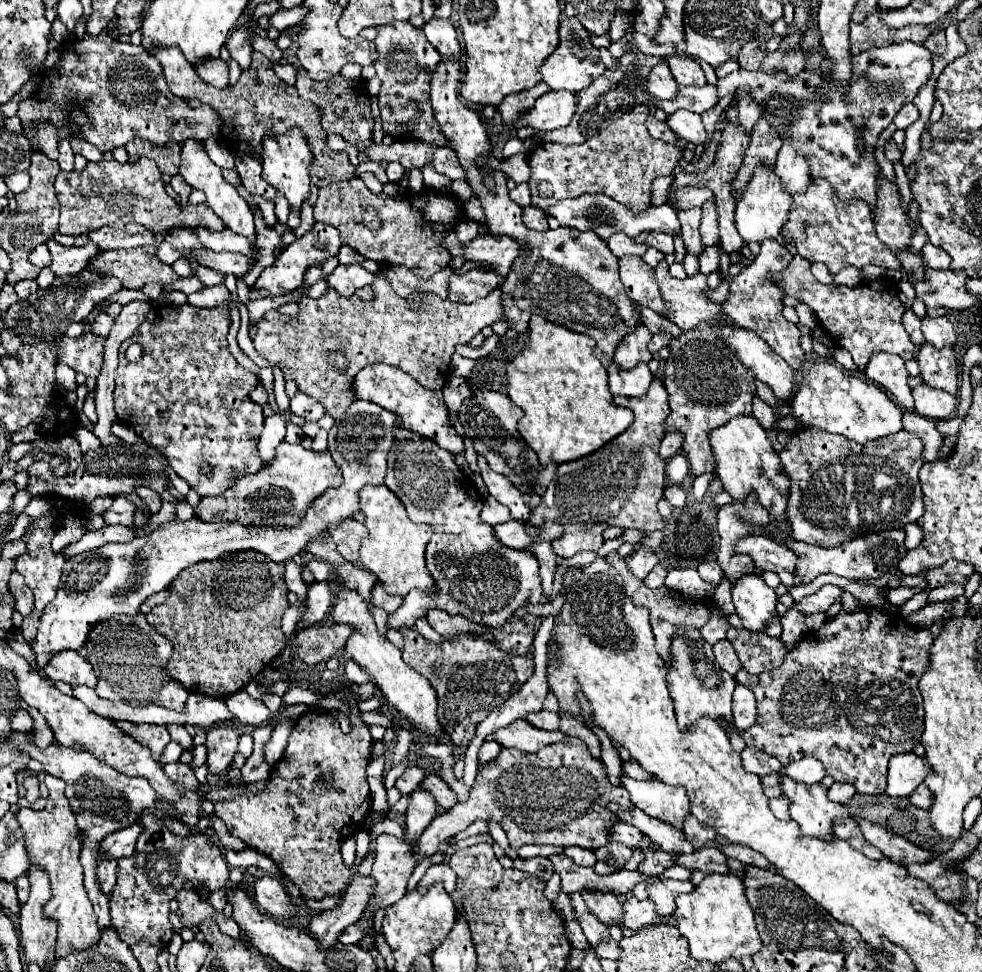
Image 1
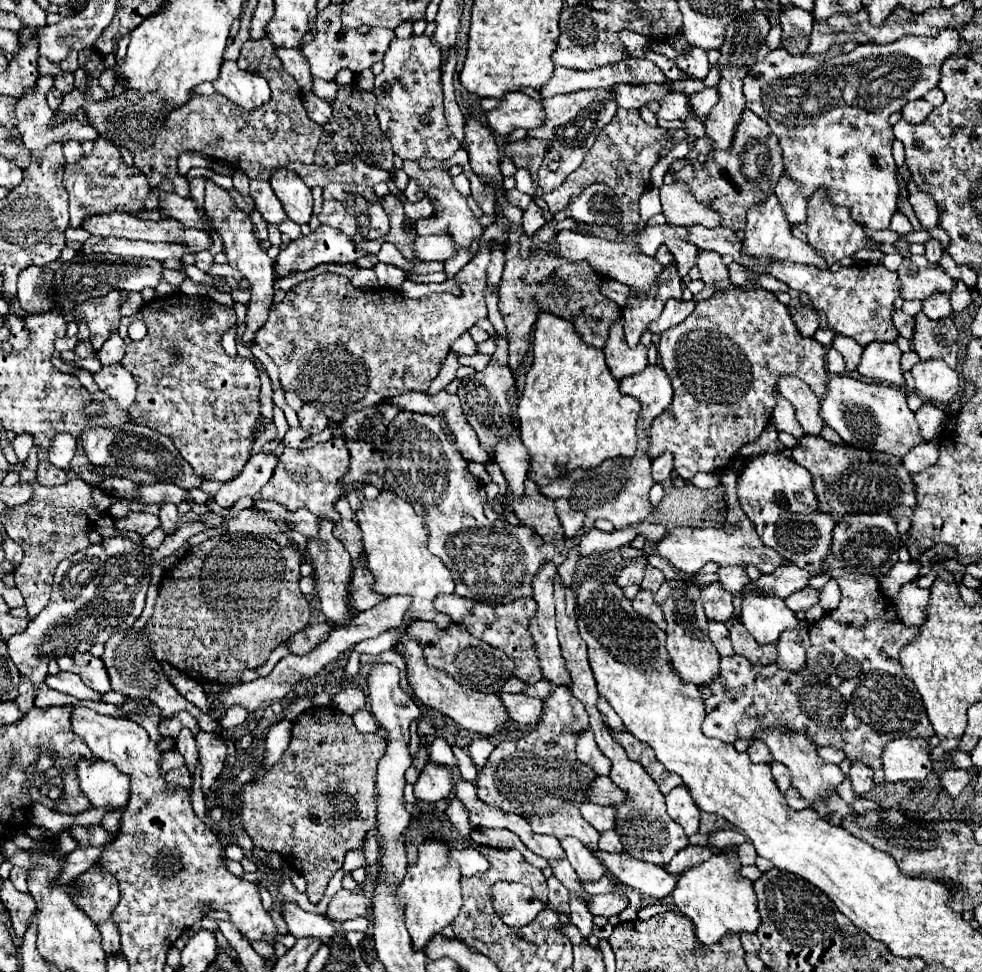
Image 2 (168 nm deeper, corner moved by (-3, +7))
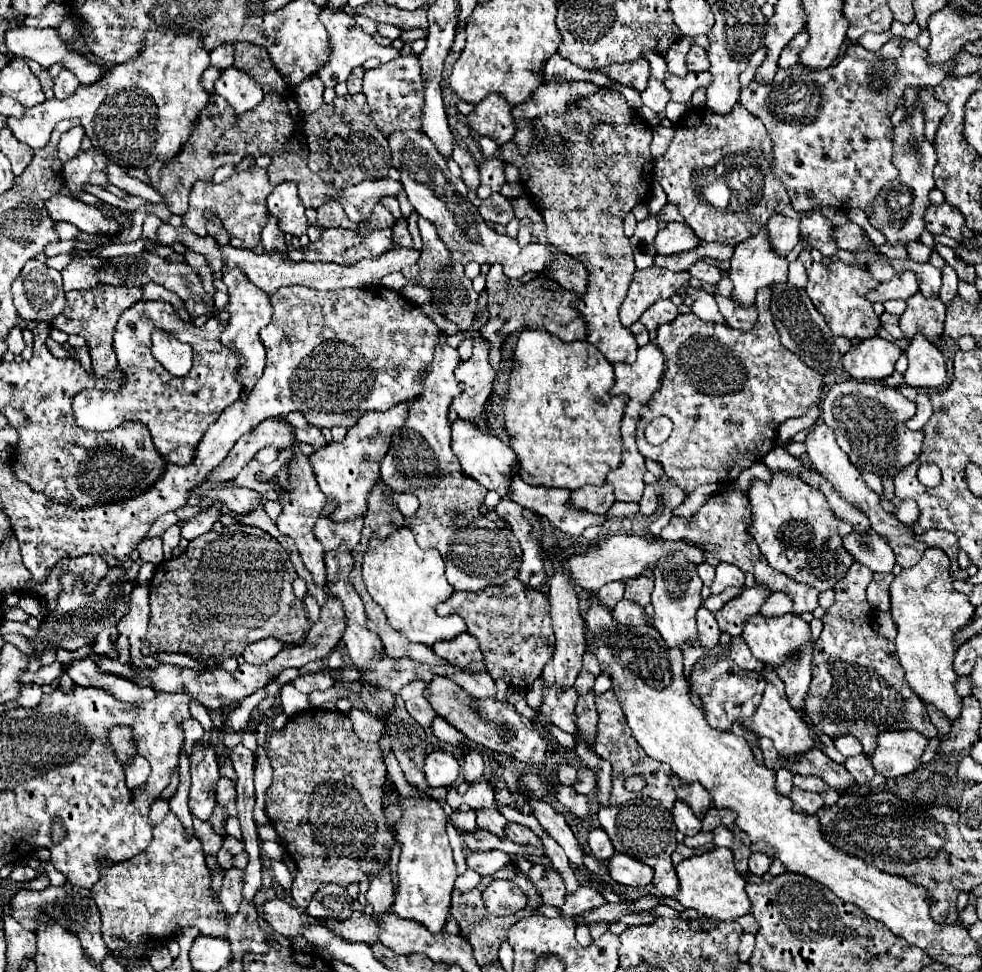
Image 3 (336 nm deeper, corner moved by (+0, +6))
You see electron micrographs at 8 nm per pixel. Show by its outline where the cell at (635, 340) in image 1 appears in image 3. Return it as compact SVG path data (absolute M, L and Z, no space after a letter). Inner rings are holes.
M655 265L635 271L627 297L619 311L621 325L631 327L657 299L663 299L665 295L675 295L687 279L687 271L673 272Z

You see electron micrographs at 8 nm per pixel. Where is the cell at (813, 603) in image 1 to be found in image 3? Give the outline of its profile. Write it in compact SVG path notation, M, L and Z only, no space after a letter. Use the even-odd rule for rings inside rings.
M773 593L773 597L769 597L769 601L761 607L761 613L771 615L771 617L785 615L791 611L793 611L793 599L785 593Z

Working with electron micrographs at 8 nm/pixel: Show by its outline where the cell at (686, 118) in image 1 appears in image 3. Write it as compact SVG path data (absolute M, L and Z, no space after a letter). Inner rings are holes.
M649 79L649 85L647 85L647 89L641 93L641 97L643 97L643 105L647 105L649 109L653 109L655 113L661 113L661 111L665 111L665 105L669 103L671 93L669 93L669 89L663 85L663 81L659 81L659 79Z

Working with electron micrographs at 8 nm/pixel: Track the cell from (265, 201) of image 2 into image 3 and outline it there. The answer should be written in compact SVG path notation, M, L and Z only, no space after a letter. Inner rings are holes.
M267 213L267 223L263 227L261 241L263 241L265 251L269 251L269 249L283 249L283 253L287 253L283 231L279 229L279 221L271 213Z

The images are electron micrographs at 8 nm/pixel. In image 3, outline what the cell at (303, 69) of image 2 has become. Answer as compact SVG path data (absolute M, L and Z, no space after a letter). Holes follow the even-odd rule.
M309 75L305 77L297 87L295 87L295 101L301 109L301 113L309 115L313 113L315 109L319 109L323 105L323 85L321 85L321 79L315 75Z

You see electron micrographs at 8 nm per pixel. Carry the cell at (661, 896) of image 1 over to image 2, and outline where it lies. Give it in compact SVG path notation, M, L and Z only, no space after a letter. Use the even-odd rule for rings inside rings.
M594 850L592 854L622 884L626 884L626 886L630 886L630 888L634 888L634 890L638 890L650 898L664 898L676 886L676 878L672 874L668 874L664 868L654 866L650 862L620 856L620 854L608 854L608 852L600 852L600 850Z

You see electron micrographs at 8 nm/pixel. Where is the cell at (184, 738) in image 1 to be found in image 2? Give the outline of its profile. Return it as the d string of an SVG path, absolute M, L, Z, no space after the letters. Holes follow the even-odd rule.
M182 728L180 730L180 736L176 738L176 750L184 756L184 764L190 772L190 776L194 776L194 770L196 770L196 764L198 764L198 748L196 748L196 740L192 736L192 732L188 728Z

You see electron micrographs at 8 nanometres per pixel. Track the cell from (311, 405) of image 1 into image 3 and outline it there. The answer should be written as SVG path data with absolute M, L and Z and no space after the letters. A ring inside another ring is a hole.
M309 425L307 429L295 429L295 437L297 437L299 441L303 441L303 443L311 443L315 449L327 445L327 441L323 439L321 429L315 427L315 425Z

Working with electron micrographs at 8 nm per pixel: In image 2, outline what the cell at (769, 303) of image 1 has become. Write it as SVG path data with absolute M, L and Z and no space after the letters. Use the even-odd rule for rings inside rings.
M732 286L726 292L714 292L710 298L700 300L694 312L678 326L660 334L658 356L660 364L668 372L674 388L672 404L652 420L648 456L656 460L664 452L674 456L676 474L690 480L696 472L724 474L728 464L738 458L738 450L758 440L762 430L770 424L772 410L776 406L776 380L780 376L796 376L804 380L818 400L822 400L828 384L824 348L816 340L802 338L796 330L788 310L768 290L744 292Z

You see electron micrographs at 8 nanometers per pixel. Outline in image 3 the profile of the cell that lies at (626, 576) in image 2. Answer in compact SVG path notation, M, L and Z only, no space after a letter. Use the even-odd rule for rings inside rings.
M613 581L613 583L609 583L609 585L605 585L605 587L601 587L601 589L597 591L597 599L599 599L603 605L607 605L607 607L613 609L613 607L623 599L623 591L625 591L625 583Z

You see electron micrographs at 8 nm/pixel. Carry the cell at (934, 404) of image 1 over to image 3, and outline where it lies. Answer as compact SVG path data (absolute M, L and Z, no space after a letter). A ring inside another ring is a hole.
M915 337L905 353L909 359L909 369L903 375L905 385L925 391L933 391L945 385L947 381L945 357L941 355L939 349L929 345L925 337Z

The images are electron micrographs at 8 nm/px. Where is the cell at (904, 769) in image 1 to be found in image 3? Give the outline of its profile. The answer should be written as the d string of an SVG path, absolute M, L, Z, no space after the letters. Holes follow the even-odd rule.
M913 731L881 733L881 737L877 737L877 749L871 761L875 771L885 779L907 775L921 765L925 747L927 739Z

